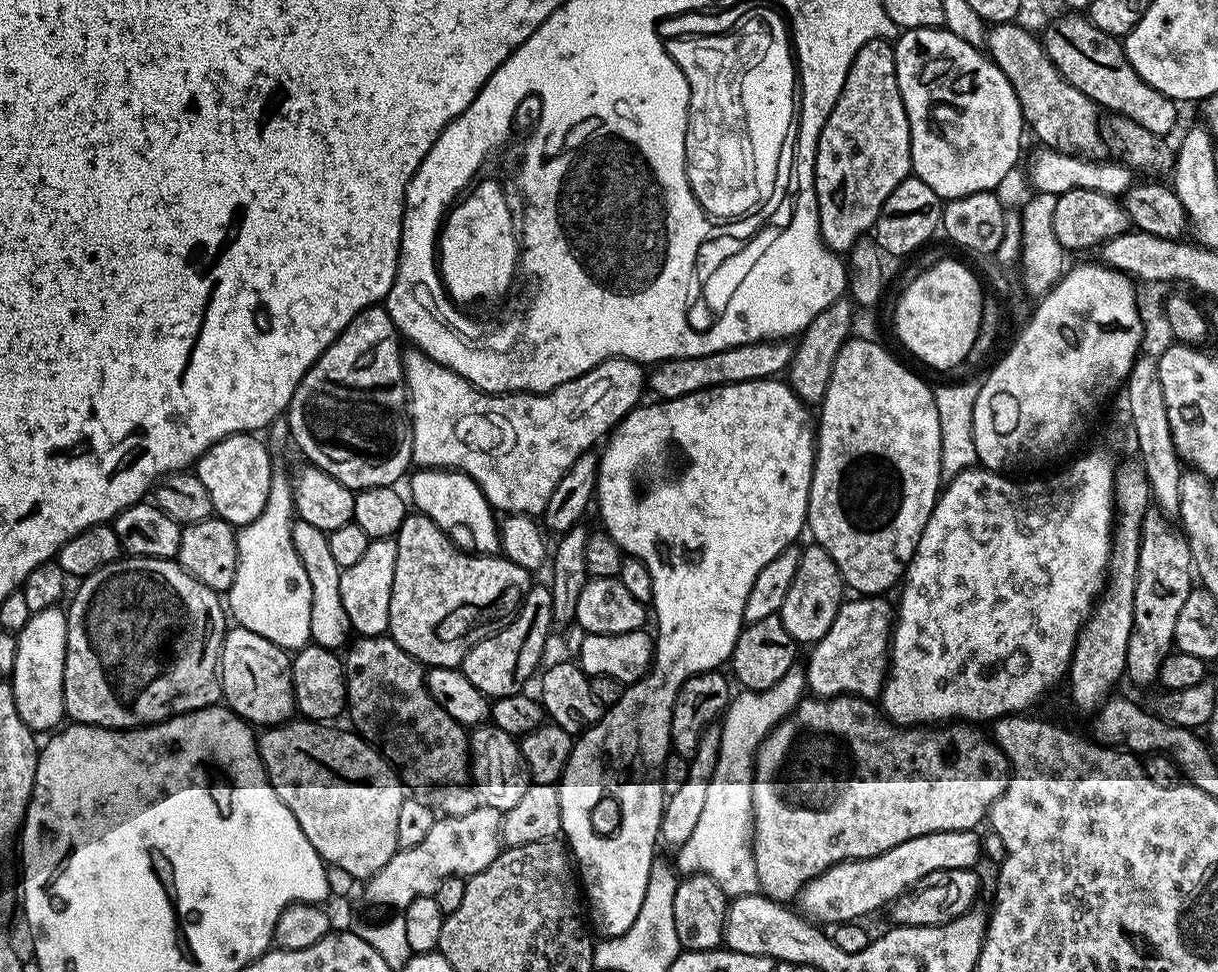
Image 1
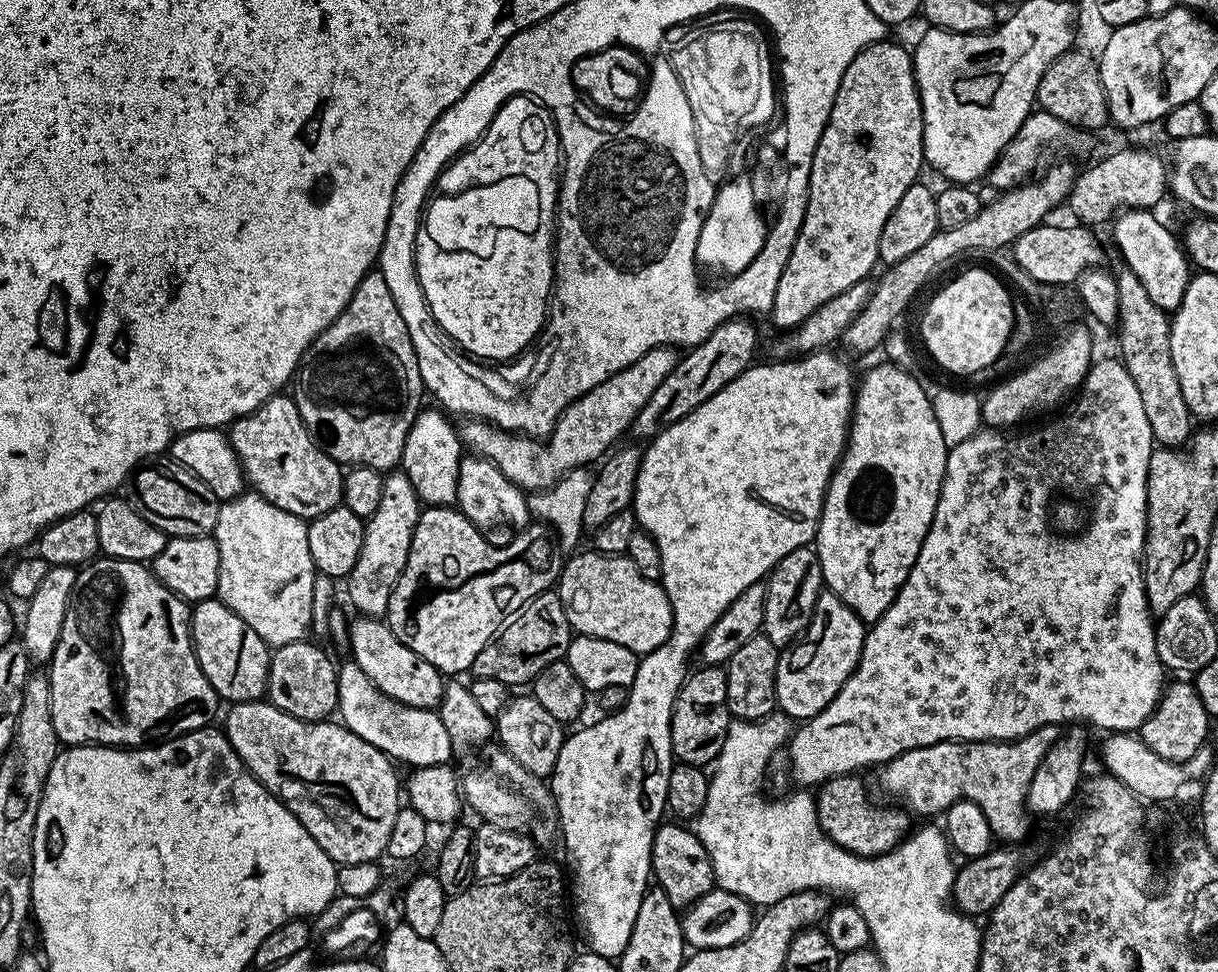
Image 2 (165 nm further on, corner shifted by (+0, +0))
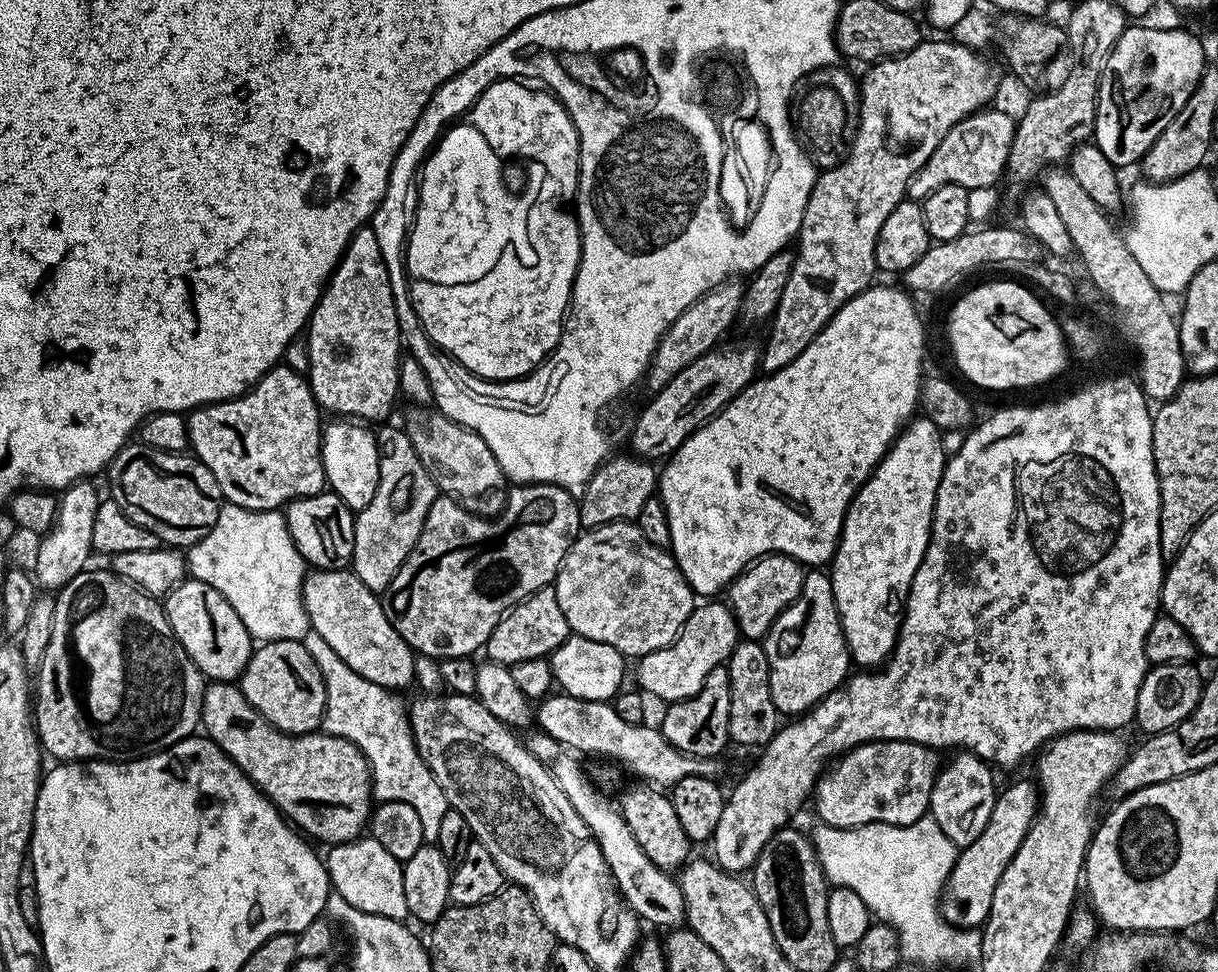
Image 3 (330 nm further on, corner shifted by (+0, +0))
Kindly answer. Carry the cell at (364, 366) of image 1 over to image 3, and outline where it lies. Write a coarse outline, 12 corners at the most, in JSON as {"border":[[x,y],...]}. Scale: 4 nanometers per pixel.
{"border":[[359,228],[306,325],[325,413],[384,420],[400,391],[398,296]]}

